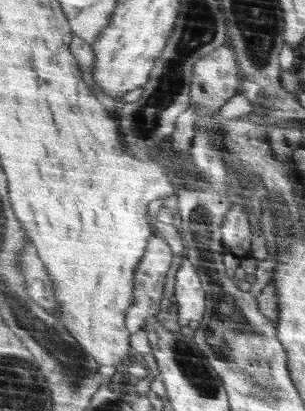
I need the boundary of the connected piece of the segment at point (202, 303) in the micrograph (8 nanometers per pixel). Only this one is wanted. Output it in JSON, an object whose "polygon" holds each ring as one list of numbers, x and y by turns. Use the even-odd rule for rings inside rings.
{"polygon":[[186,256,176,276,176,291,173,299,179,303,179,316,189,321,204,319,208,309,208,292,196,264]]}

